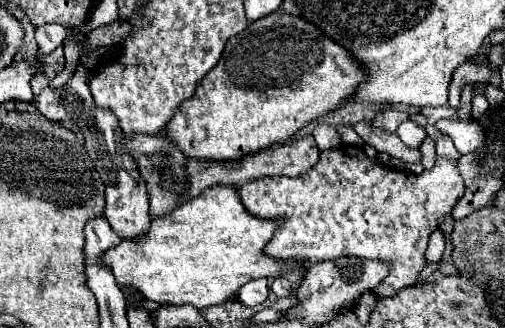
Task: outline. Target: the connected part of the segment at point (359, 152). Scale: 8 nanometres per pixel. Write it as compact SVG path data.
M342 146L340 150L326 150L312 170L300 176L268 176L246 182L240 188L240 198L258 218L278 218L282 220L280 230L274 234L272 242L266 246L268 254L274 258L304 258L310 262L330 260L338 256L358 256L358 258L392 258L390 274L374 288L376 296L396 294L396 290L416 284L420 270L426 266L426 246L434 230L438 230L450 216L456 202L464 196L466 186L458 170L458 162L452 158L436 158L434 168L422 174L412 174L392 166L380 164L376 158L368 158L360 146Z

